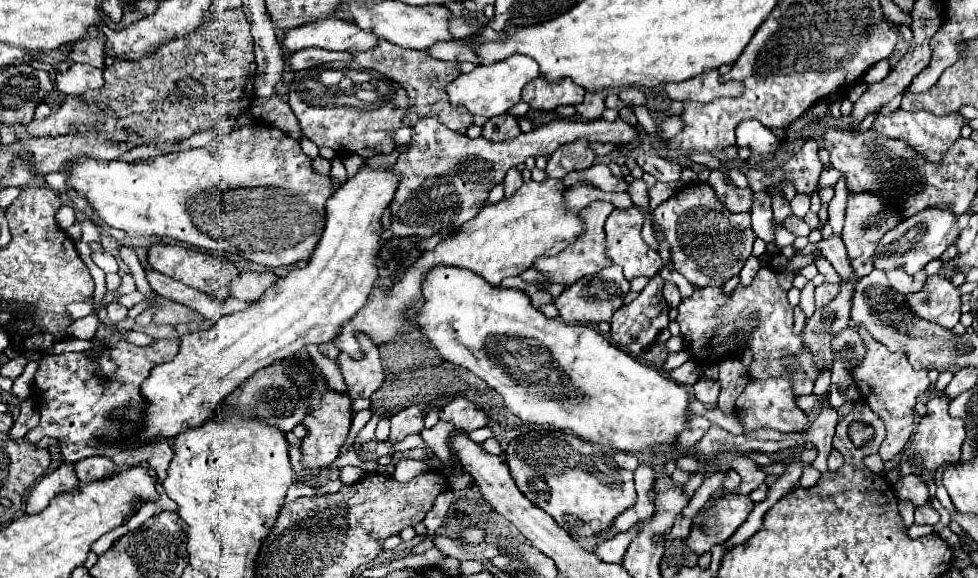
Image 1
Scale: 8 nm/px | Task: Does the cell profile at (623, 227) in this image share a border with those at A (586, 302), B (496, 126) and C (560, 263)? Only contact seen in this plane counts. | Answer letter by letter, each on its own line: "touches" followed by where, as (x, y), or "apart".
A: touches (621, 271)
B: apart
C: touches (605, 237)

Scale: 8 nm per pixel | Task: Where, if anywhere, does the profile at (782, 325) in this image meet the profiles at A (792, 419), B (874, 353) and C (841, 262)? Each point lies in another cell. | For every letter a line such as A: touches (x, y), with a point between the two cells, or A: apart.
A: touches (778, 375)
B: apart
C: apart

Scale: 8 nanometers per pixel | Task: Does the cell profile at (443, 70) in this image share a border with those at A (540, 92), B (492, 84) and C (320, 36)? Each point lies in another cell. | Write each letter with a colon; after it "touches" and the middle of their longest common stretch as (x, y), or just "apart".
A: apart
B: touches (450, 101)
C: touches (363, 49)

